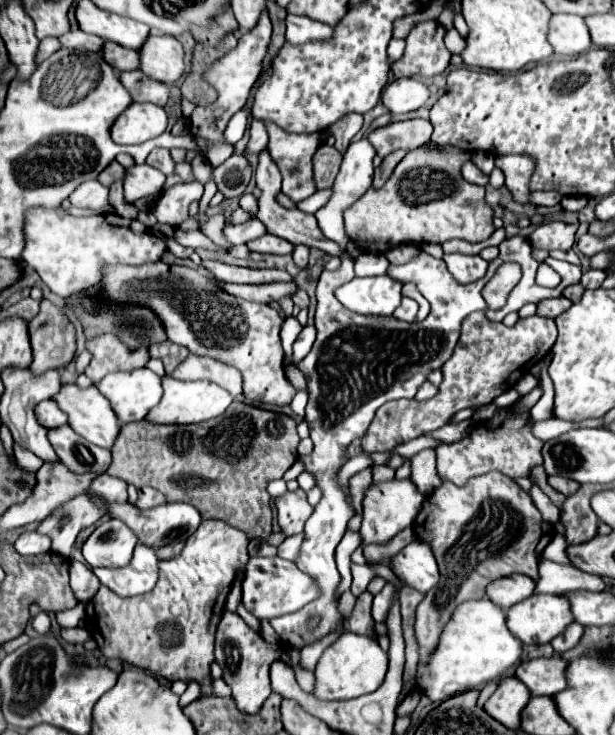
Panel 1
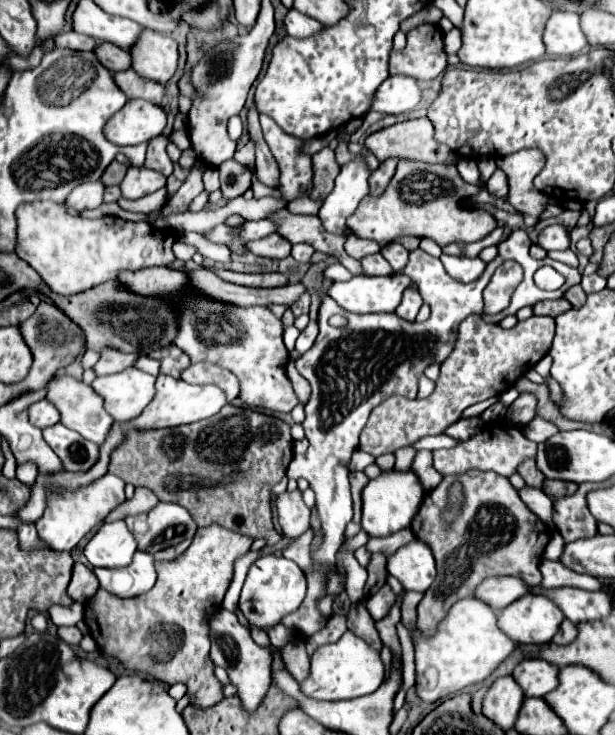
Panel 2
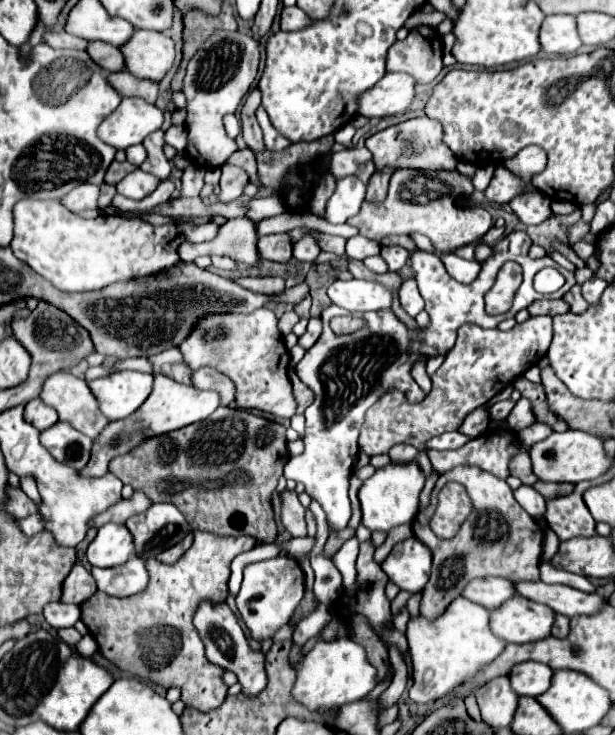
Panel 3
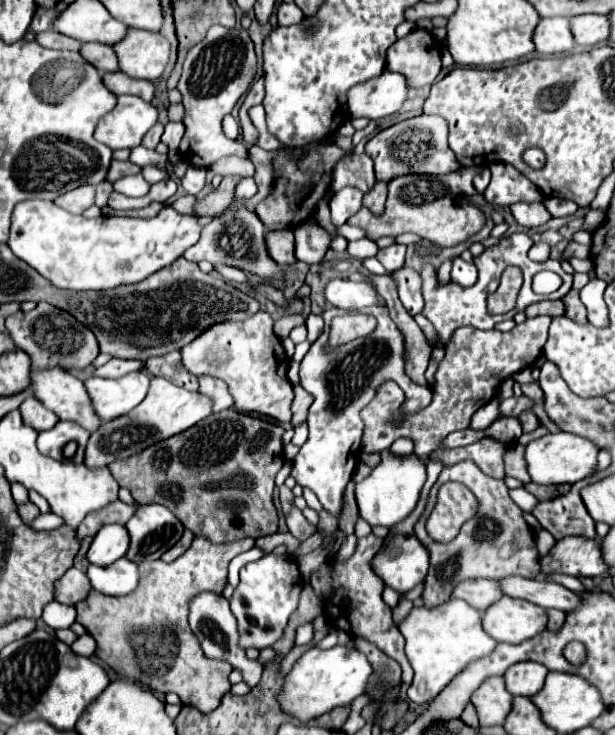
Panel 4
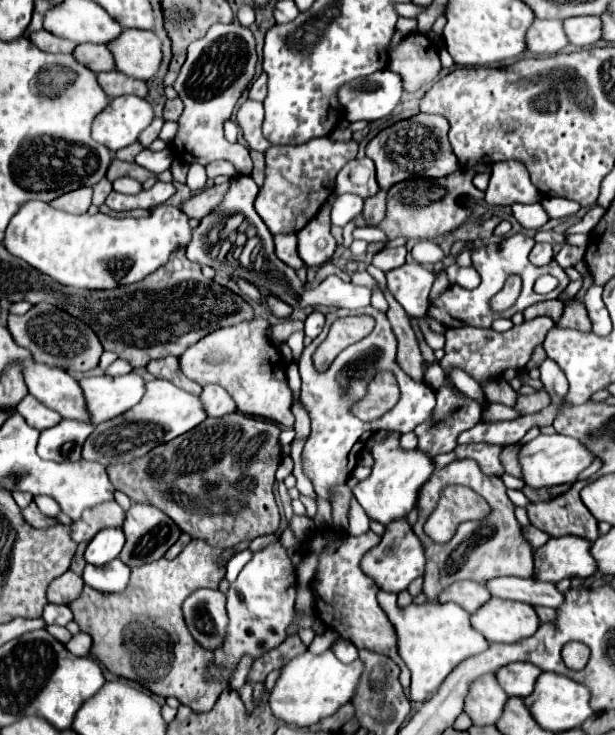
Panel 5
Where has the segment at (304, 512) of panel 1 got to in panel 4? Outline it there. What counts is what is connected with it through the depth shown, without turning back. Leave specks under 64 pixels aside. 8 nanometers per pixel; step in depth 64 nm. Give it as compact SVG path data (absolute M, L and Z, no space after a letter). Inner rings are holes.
M292 508L292 510L290 510L290 514L286 516L286 524L288 524L290 534L292 534L294 538L298 538L300 542L304 542L306 538L310 538L310 536L316 532L316 528L304 518L304 514L302 514L298 508Z

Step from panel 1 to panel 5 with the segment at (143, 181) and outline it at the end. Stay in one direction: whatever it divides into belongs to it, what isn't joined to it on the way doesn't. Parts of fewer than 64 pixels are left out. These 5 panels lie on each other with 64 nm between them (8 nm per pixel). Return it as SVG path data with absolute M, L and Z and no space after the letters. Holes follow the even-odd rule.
M118 178L114 180L114 190L122 194L138 194L142 190L142 184L134 182L134 178Z

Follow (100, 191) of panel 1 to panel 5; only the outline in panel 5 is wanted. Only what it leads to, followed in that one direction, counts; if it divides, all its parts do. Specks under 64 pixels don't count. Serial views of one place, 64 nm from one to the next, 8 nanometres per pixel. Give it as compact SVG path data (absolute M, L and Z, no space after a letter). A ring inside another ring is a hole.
M78 188L78 190L72 190L72 192L62 194L60 198L52 200L50 206L64 210L68 214L82 214L88 210L90 200L92 200L92 188Z

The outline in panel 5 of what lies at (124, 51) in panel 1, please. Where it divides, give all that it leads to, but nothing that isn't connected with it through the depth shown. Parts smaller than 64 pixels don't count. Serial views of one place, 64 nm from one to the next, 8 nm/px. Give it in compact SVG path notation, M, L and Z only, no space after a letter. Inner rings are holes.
M80 44L74 48L72 56L78 64L90 68L94 74L114 70L114 58L104 44Z

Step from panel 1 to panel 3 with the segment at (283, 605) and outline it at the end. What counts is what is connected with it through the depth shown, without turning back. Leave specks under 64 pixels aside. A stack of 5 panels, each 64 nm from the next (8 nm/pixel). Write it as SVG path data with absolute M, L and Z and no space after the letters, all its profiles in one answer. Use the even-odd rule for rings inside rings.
M276 556L244 568L244 580L236 596L236 608L256 642L270 640L294 614L304 596L304 572L292 556Z

